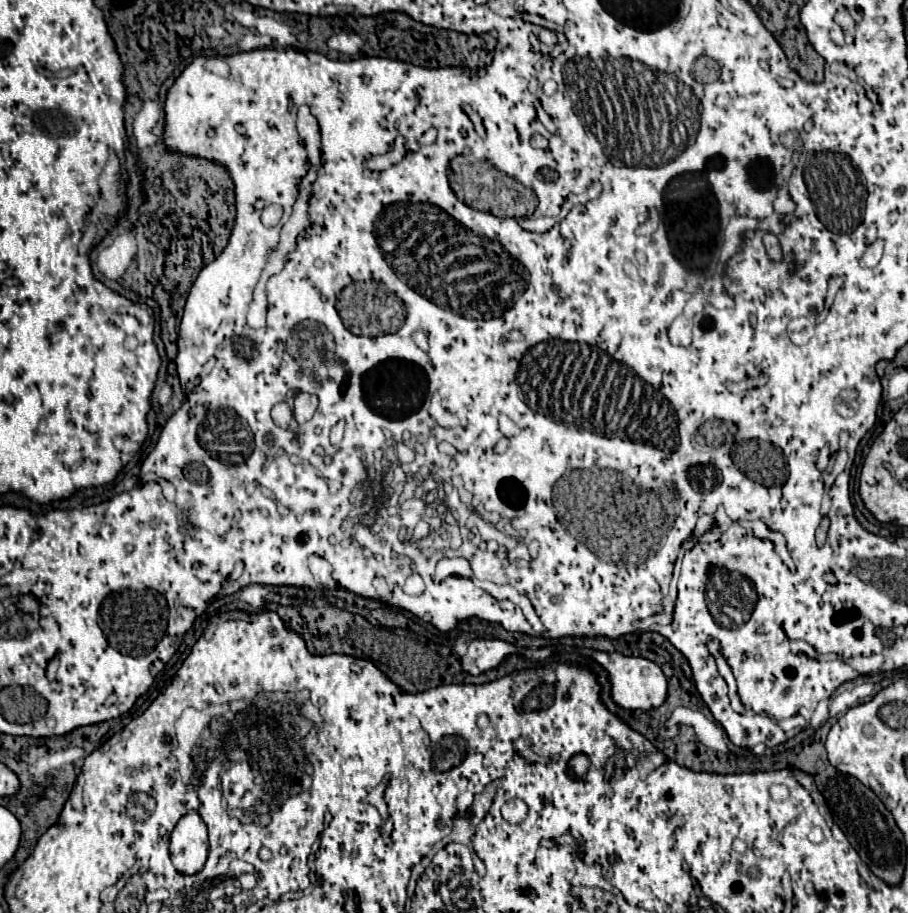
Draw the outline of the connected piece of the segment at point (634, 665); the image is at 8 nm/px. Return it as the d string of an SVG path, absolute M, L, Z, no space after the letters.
M589 652L583 656L591 658L593 662L597 662L599 666L603 666L607 670L609 684L611 684L611 696L617 706L621 706L625 710L653 710L653 708L659 708L663 704L663 700L667 698L667 678L661 672L661 668L653 662L649 662L645 658L621 656L617 652L613 652L613 654Z

